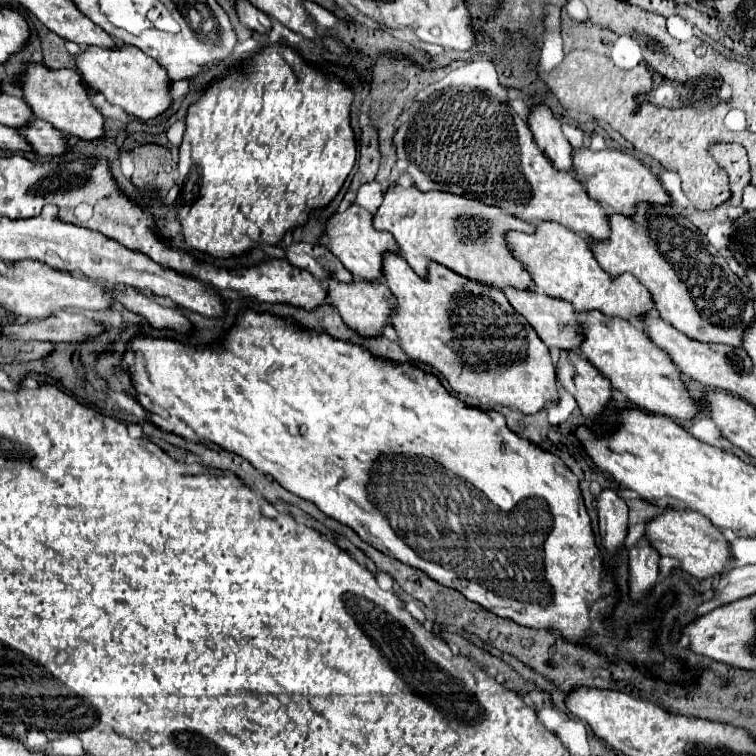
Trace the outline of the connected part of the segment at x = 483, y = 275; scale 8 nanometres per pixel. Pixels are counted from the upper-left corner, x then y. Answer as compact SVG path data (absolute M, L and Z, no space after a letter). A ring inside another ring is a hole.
M395 186L383 196L383 204L373 224L377 230L385 230L395 236L397 244L401 246L401 256L421 278L427 278L429 262L437 262L469 280L481 282L497 290L503 290L505 286L529 290L533 286L531 274L511 254L505 234L509 230L533 234L535 226L519 220L513 214L507 214L497 206L489 206L479 200L475 202L449 192L421 192L415 186ZM463 216L473 216L479 222L479 228L463 228Z

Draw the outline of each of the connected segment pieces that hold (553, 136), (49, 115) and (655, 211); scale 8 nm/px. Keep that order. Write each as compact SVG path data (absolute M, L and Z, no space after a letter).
M547 106L533 108L533 112L529 116L529 128L533 132L535 144L551 160L553 168L575 174L573 172L575 166L571 160L573 148L561 130L561 122L551 114L551 110Z
M29 66L21 76L21 88L25 100L29 102L35 118L47 120L57 126L57 130L77 136L81 140L103 140L105 138L105 118L89 100L89 90L81 80L77 70L49 70L45 66Z
M641 206L637 208L637 214L633 218L611 216L611 240L591 242L591 248L601 268L611 278L631 272L653 294L659 316L697 342L729 344L737 348L743 342L745 330L755 322L751 288L729 270L725 258L709 244L707 236L685 216L663 214L659 206Z

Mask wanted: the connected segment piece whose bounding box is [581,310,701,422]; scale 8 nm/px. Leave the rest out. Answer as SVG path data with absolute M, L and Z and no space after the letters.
M593 310L583 314L585 342L581 344L583 356L611 380L611 386L623 392L635 406L649 414L663 414L677 420L693 420L701 412L701 404L689 394L681 380L681 370L673 364L669 354L653 344L653 340L635 324L605 318Z

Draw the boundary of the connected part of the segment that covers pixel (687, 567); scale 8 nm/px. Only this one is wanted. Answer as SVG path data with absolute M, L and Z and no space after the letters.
M665 510L647 524L645 538L649 538L649 542L661 556L681 560L681 570L689 572L699 580L721 576L725 572L725 566L733 560L731 544L723 536L723 532L713 526L709 518L691 510Z

